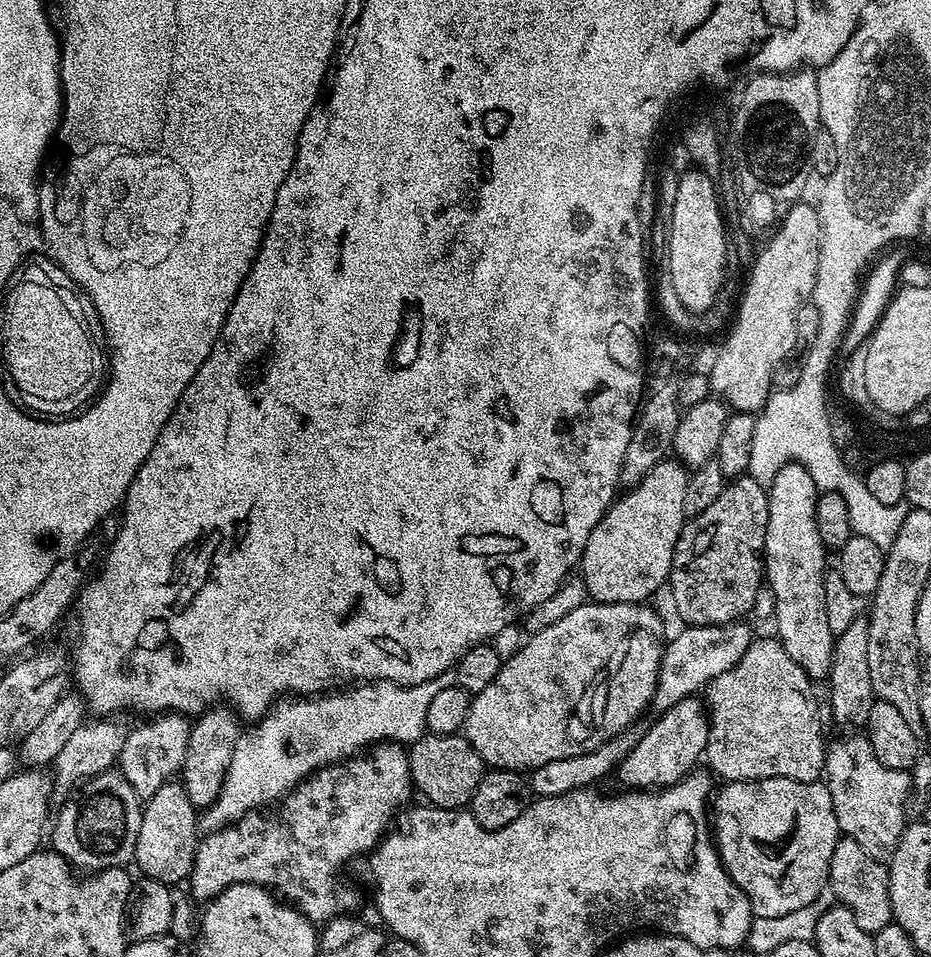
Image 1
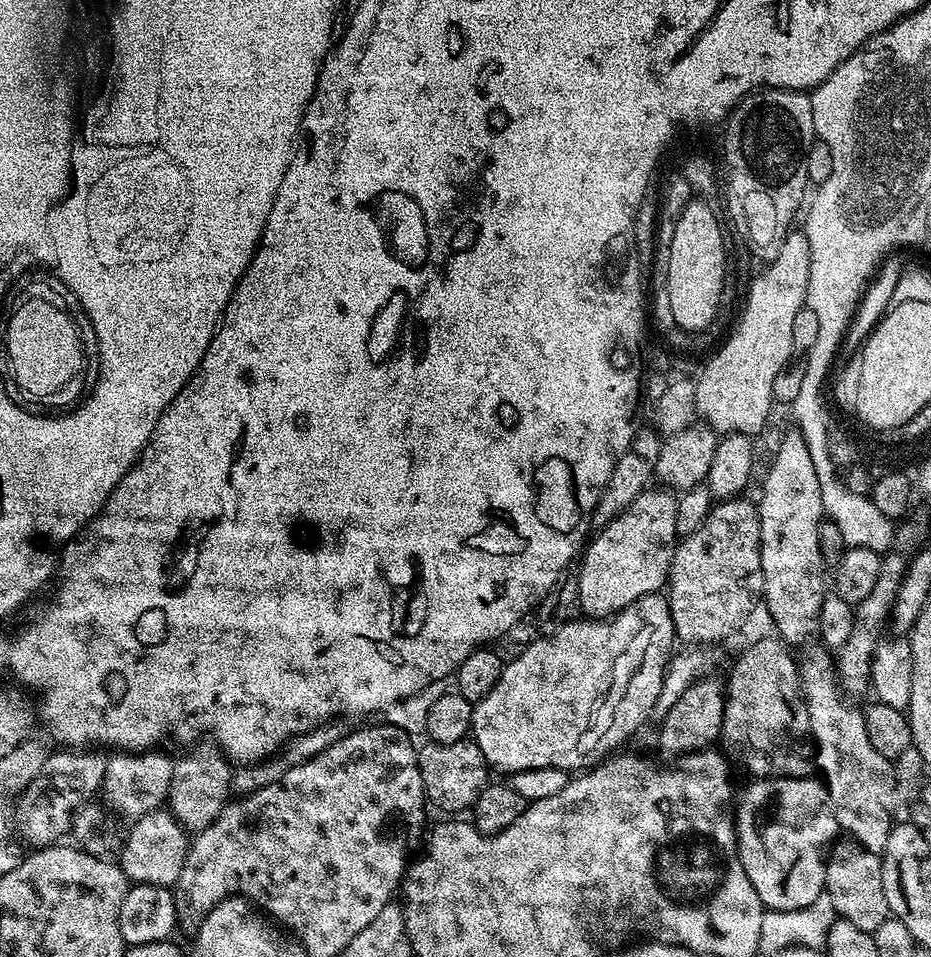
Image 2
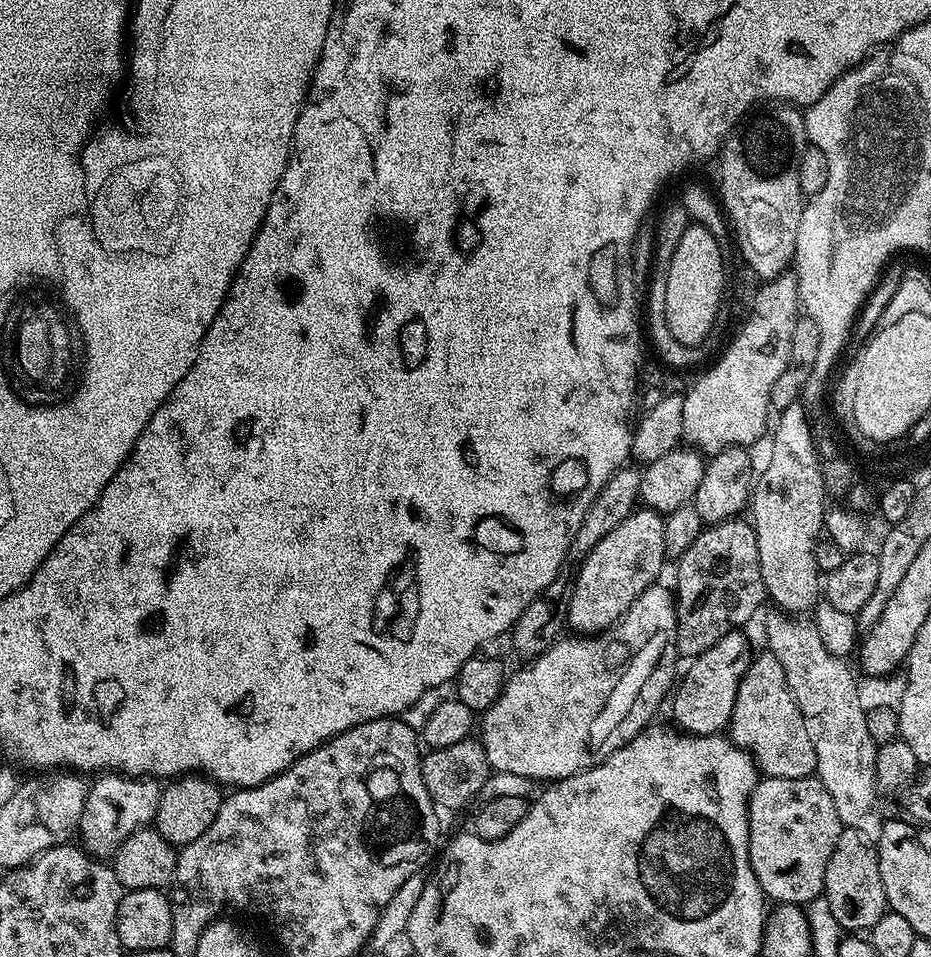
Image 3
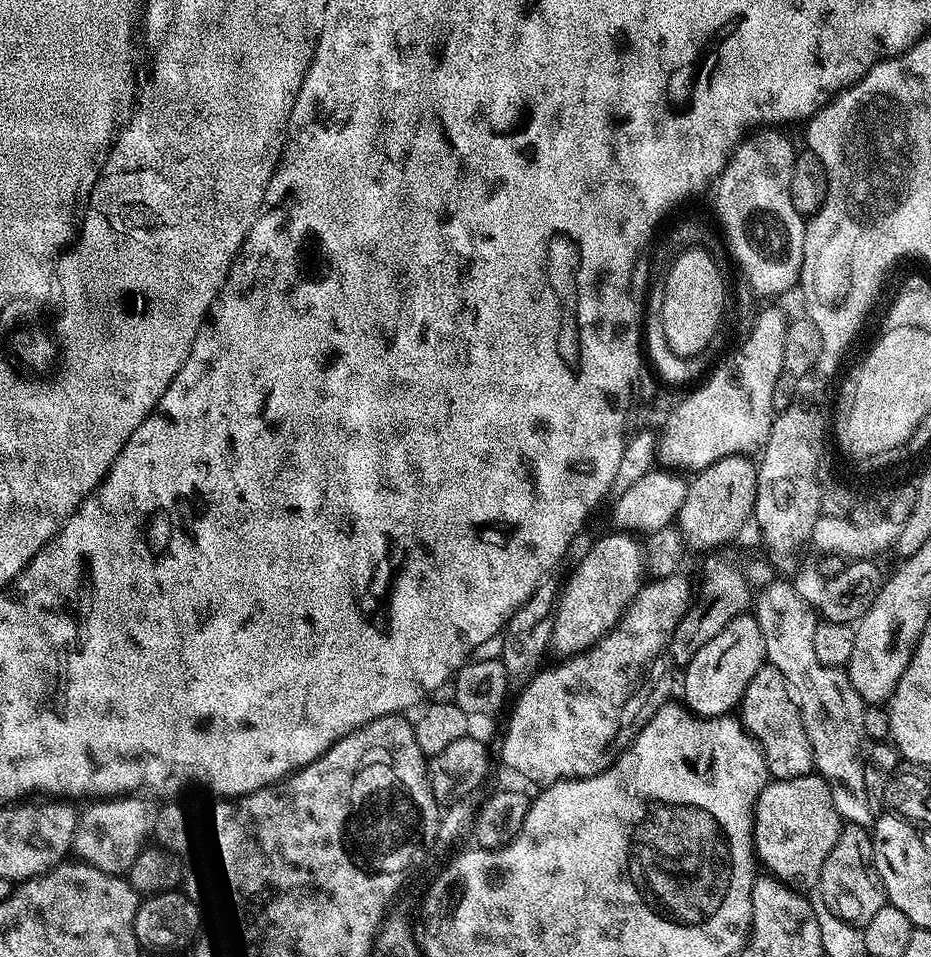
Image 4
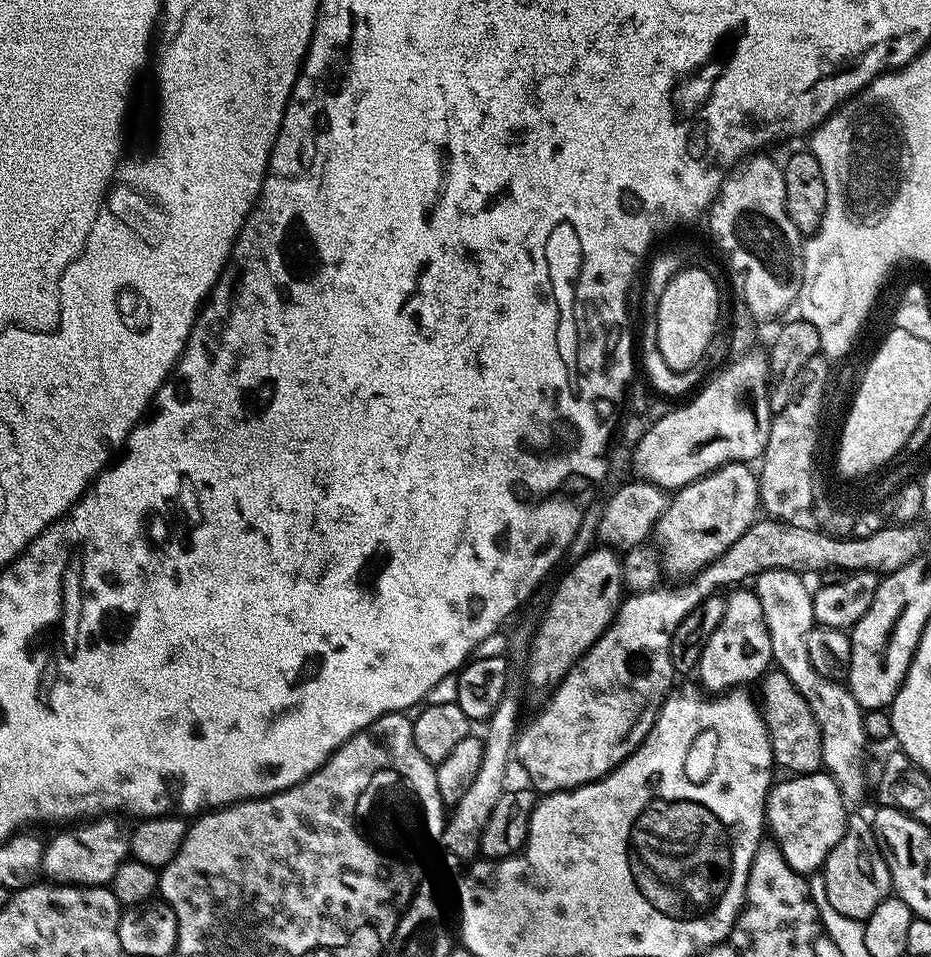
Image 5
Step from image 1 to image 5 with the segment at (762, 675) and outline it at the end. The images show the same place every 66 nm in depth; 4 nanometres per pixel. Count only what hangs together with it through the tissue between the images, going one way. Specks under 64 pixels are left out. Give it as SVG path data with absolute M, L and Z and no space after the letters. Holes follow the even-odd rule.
M769 670L759 681L760 696L758 707L764 718L764 725L772 743L772 758L777 765L785 768L788 774L819 772L822 768L822 746L818 722L814 722L814 714L810 706L806 706L806 698L798 694L794 682L786 678L779 670Z

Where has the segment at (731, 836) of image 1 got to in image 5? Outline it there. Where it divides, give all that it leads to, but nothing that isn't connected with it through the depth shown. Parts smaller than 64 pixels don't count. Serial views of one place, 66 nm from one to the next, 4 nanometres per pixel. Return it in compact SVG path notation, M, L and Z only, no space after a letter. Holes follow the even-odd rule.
M827 771L806 772L803 774L792 774L781 782L773 783L769 793L766 805L766 828L770 833L780 853L786 858L786 862L795 872L809 874L808 872L819 873L823 869L826 858L834 846L842 838L842 834L848 825L849 809L846 810L846 801L844 795L838 790L838 782L828 775Z

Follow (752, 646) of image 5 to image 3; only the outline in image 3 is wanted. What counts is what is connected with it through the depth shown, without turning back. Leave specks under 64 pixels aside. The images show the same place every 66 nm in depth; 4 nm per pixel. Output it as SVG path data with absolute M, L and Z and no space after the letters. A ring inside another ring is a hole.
M743 631L728 632L710 650L695 657L684 677L679 677L674 688L672 716L675 727L690 736L715 736L731 725L734 698L738 698L740 679L752 663L754 649L748 645ZM681 679L681 680L680 680ZM680 684L680 685L679 685ZM676 692L676 697L675 696Z

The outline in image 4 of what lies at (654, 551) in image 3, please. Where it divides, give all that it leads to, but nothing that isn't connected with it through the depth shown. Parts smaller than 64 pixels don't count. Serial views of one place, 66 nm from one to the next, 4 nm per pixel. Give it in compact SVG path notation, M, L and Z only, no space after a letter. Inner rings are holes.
M612 530L609 536L604 536L595 541L586 558L572 571L571 575L563 582L562 591L553 617L553 636L551 651L557 652L557 657L567 658L585 652L593 644L598 644L600 639L610 629L615 628L617 622L623 618L624 612L632 604L632 600L640 593L646 580L646 552L635 535L623 530Z

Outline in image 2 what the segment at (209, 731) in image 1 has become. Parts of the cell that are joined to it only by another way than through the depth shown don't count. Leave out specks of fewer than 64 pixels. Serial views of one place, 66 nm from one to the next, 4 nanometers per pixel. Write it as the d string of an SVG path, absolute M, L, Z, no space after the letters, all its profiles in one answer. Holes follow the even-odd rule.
M211 738L201 739L185 752L188 753L181 760L175 761L174 774L170 774L166 808L185 832L195 834L214 823L224 805L229 803L228 791L231 793L234 788L234 768L219 744Z

